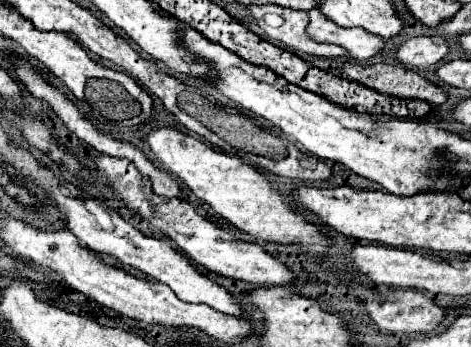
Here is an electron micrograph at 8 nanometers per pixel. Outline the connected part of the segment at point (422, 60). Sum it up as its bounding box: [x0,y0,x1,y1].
[397,37,449,67]

